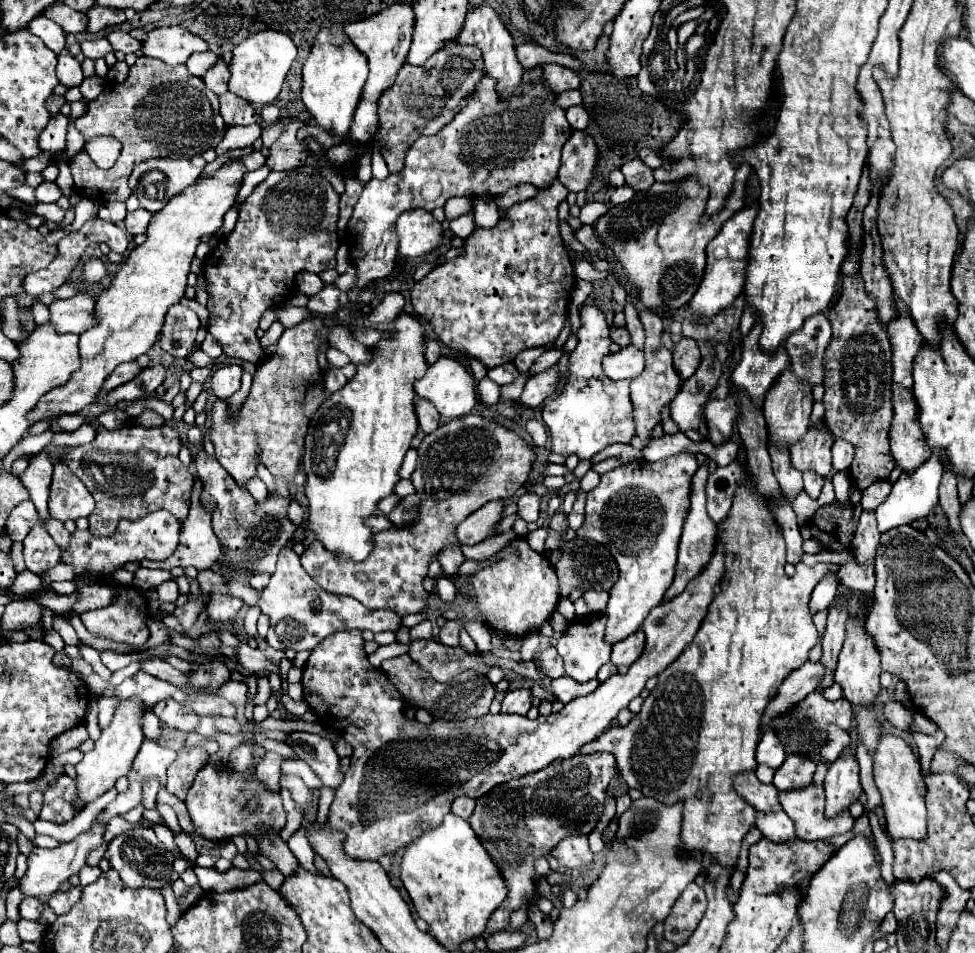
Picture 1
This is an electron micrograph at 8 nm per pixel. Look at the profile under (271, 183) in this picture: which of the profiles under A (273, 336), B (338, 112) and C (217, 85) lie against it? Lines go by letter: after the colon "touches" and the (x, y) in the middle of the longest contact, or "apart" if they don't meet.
A: touches (260, 345)
B: apart
C: apart

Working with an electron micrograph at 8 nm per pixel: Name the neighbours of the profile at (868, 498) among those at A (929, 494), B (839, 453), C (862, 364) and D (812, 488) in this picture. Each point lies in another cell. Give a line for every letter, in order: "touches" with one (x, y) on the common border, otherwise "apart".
A: touches (886, 499)
B: apart
C: touches (874, 482)
D: apart

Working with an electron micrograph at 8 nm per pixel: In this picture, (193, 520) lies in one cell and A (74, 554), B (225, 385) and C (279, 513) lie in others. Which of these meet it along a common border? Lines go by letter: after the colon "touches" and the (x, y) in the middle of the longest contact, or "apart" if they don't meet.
A: touches (170, 555)
B: apart
C: touches (216, 536)

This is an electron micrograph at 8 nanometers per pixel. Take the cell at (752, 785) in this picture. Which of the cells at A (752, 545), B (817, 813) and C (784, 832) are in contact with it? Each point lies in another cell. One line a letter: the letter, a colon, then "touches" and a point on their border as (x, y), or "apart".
A: touches (738, 792)
B: touches (779, 800)
C: touches (767, 811)

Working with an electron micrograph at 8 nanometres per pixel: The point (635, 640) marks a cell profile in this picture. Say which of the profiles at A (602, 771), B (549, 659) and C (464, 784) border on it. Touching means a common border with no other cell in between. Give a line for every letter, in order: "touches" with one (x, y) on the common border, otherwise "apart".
A: apart
B: apart
C: touches (639, 656)

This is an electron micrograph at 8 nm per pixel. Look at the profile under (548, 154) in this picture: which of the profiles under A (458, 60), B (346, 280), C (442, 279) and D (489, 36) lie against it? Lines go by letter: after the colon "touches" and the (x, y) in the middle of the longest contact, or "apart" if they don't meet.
A: touches (439, 130)
B: touches (355, 276)
C: touches (548, 183)
D: touches (499, 90)

